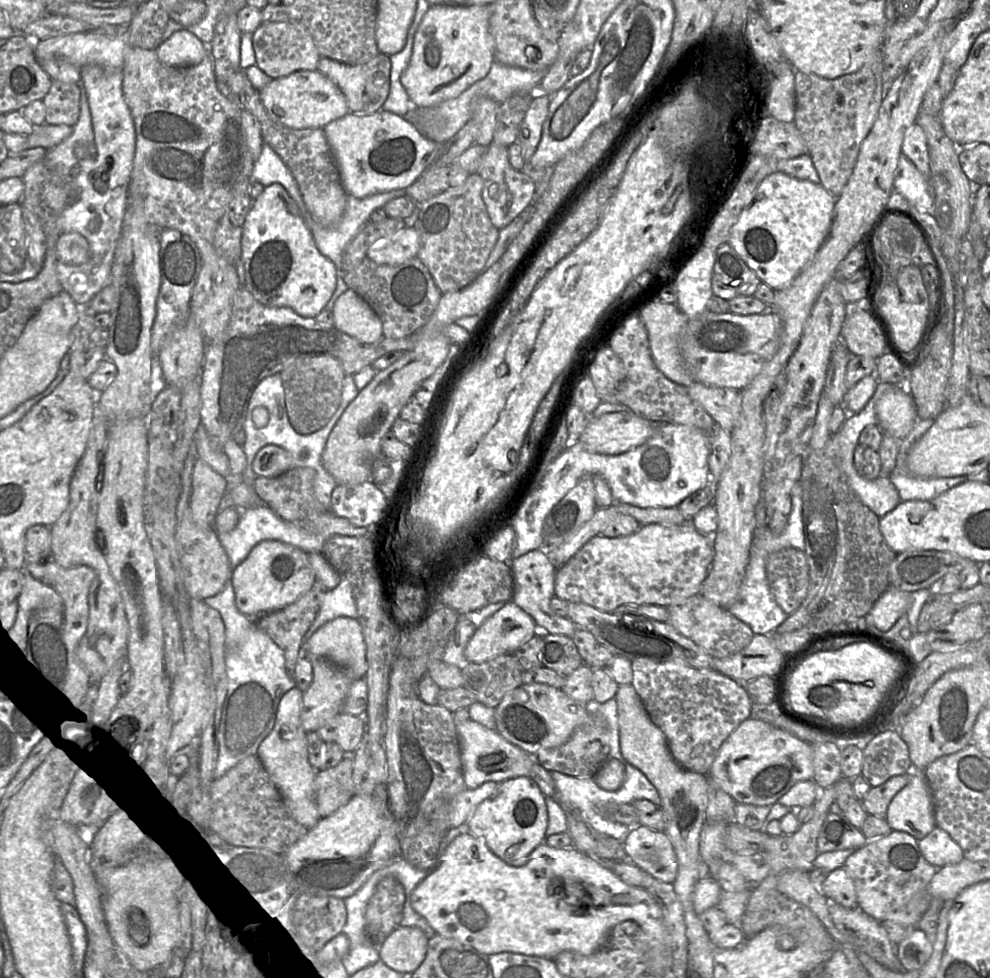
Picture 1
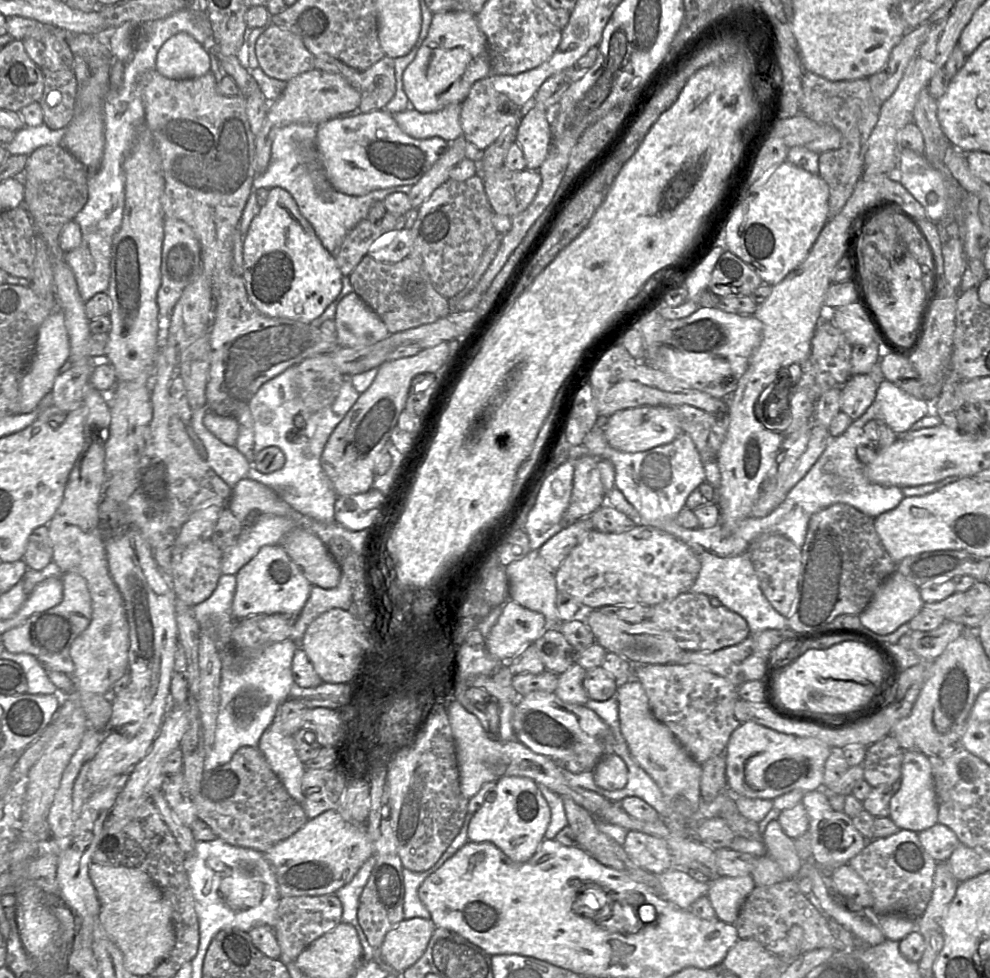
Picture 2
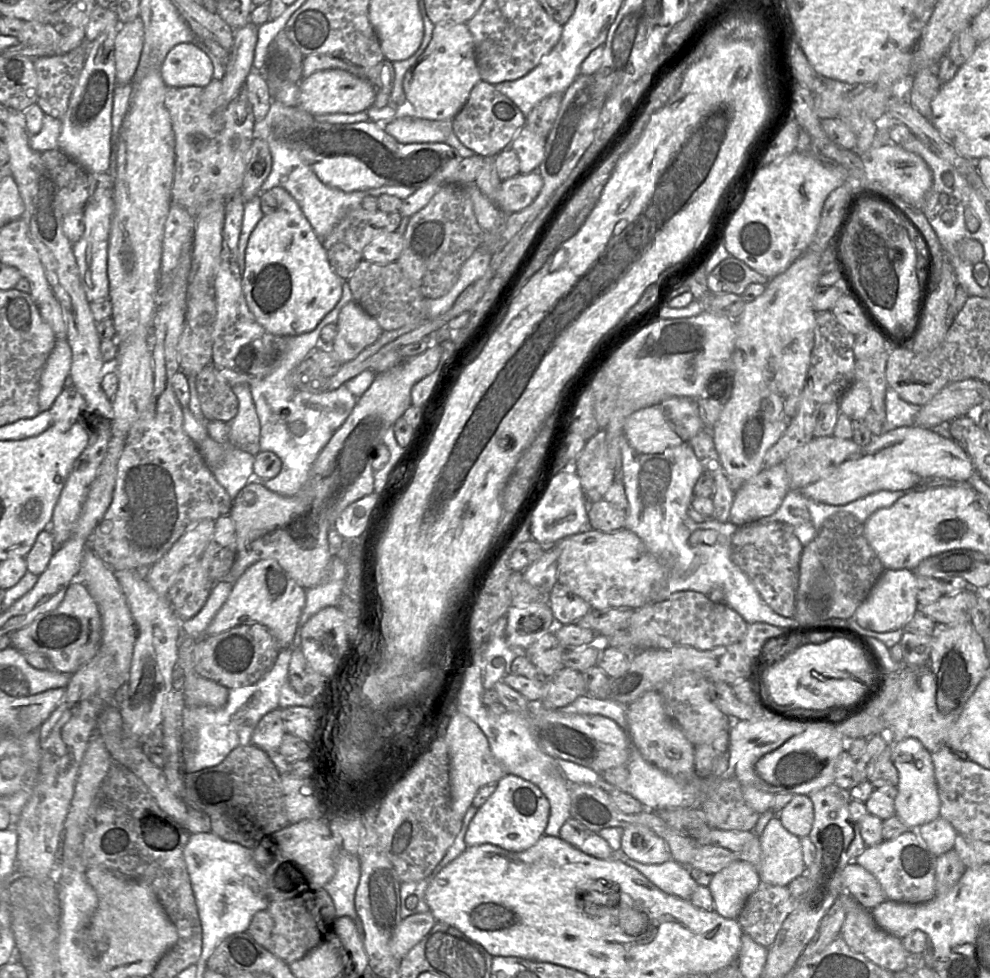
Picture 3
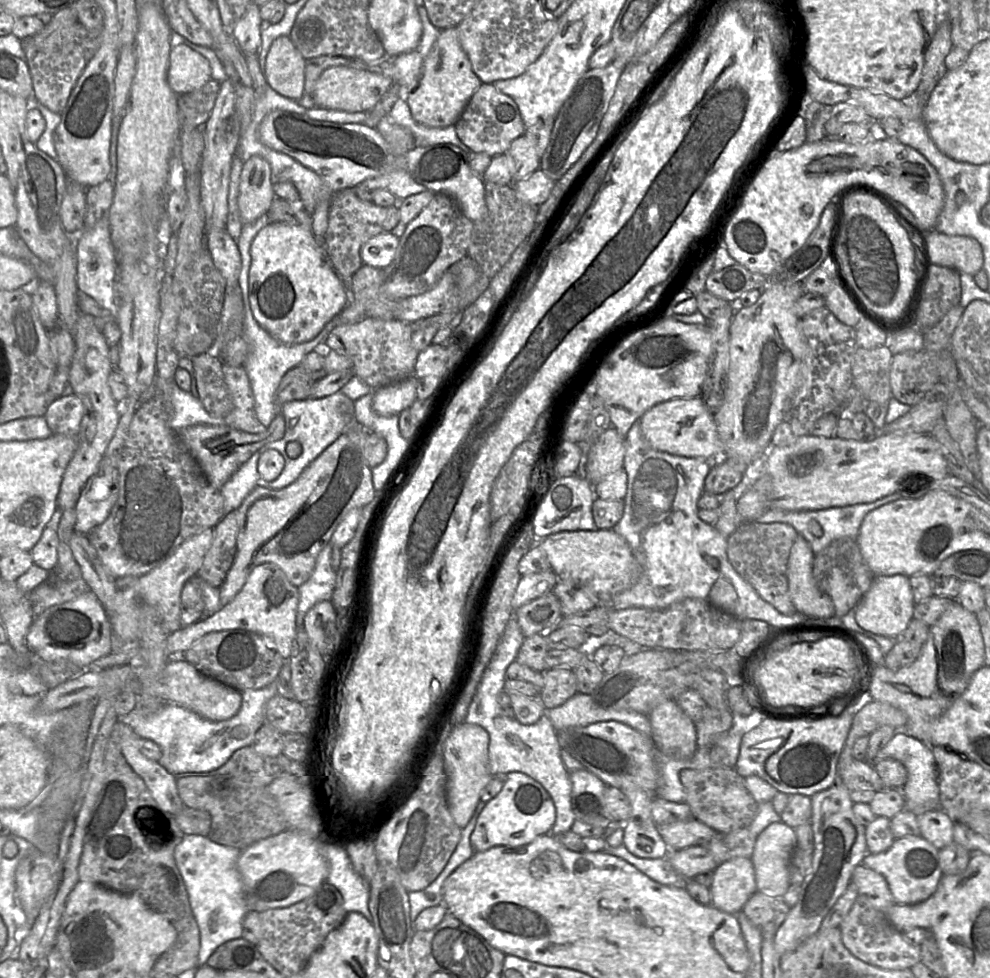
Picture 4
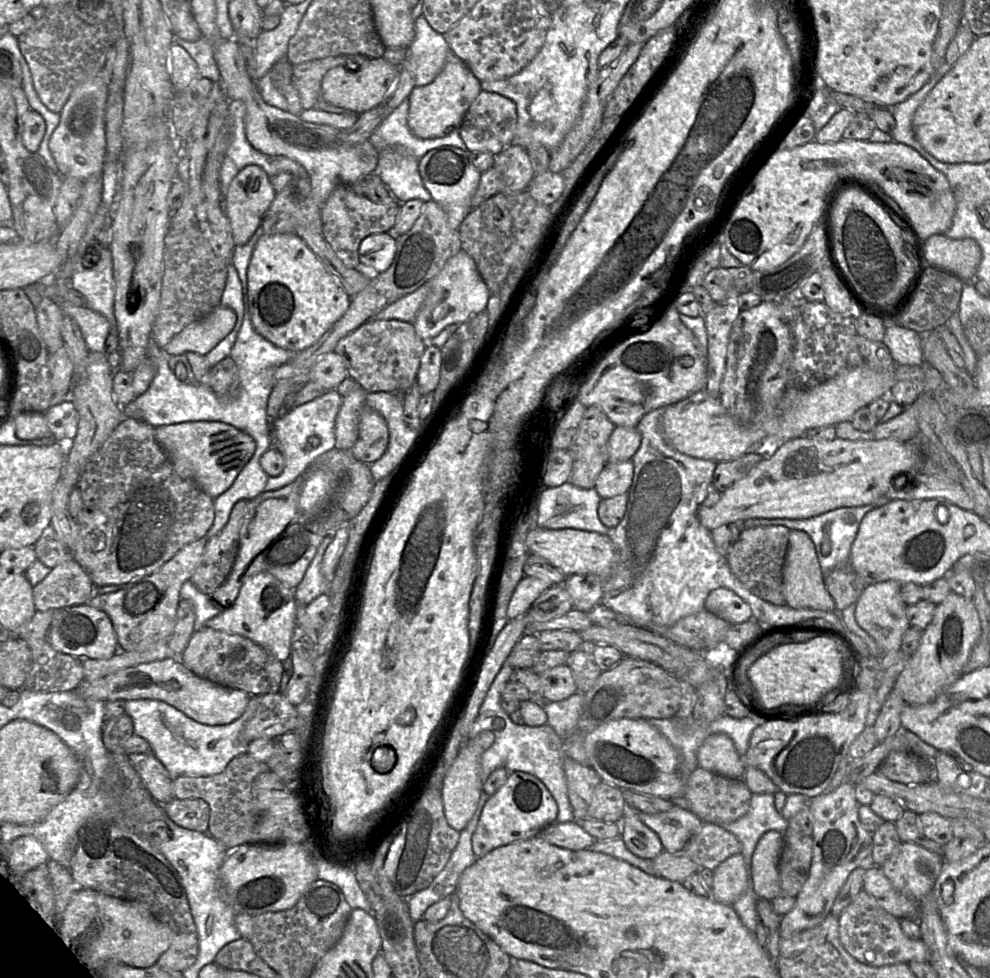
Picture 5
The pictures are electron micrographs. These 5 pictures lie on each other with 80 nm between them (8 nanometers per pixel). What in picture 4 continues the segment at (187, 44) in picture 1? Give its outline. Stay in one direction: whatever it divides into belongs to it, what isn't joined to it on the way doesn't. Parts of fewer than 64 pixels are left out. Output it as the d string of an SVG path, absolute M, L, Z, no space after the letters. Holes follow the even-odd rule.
M185 44L171 47L167 81L176 94L201 88L211 78L208 60Z

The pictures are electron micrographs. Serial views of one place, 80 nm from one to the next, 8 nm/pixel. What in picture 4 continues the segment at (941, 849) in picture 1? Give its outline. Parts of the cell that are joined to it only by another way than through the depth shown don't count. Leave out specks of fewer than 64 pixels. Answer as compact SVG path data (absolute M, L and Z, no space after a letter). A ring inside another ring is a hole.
M942 809L916 815L920 835L938 850L953 841L953 821Z

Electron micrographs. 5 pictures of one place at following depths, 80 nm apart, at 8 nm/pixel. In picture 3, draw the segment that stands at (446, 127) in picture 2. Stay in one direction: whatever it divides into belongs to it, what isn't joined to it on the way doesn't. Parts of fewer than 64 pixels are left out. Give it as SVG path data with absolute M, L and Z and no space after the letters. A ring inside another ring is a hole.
M399 116L385 125L385 131L403 144L445 142L453 131L453 120L427 120Z

